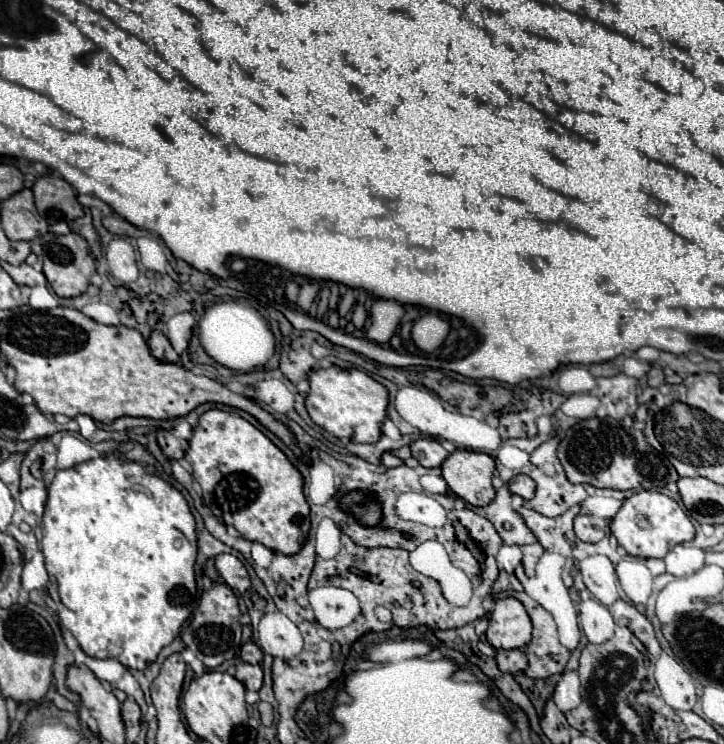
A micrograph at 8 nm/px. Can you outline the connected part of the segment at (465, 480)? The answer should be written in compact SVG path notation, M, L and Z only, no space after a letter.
M456 449L442 463L442 477L452 493L470 505L484 507L494 499L494 459L472 449Z

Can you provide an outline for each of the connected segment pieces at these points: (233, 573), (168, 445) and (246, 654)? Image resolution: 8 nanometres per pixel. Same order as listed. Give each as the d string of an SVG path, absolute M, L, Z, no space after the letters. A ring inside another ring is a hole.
M232 553L216 555L216 569L218 569L220 577L224 579L224 583L228 583L232 589L236 589L240 593L250 589L248 571L242 565L242 561L238 557L234 557Z
M160 429L158 431L158 445L162 449L162 453L168 457L168 459L182 459L184 457L184 449L182 449L182 443L168 431Z
M248 641L248 643L242 645L240 659L246 661L246 663L252 663L252 665L258 665L262 661L262 651L260 651L260 647L254 641Z

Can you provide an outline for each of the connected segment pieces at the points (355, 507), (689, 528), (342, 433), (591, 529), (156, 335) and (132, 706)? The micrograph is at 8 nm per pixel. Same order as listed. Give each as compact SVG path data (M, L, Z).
M352 489L346 493L336 493L334 497L338 507L352 515L362 527L378 527L382 523L382 503L376 493Z
M640 491L624 501L610 523L610 531L628 555L664 559L674 545L692 541L696 529L690 521L690 515L674 499L656 491Z
M318 369L308 373L310 393L306 397L306 409L316 425L336 437L346 437L356 443L376 443L380 439L380 425L386 417L388 391L376 379L360 369Z
M578 515L574 521L574 533L586 543L598 543L606 535L608 523L594 515Z
M154 329L152 335L150 335L150 339L148 339L148 345L150 345L152 355L154 355L156 359L160 359L160 361L170 361L170 363L178 363L178 361L180 361L178 353L172 349L168 337L166 337L162 331Z
M128 697L122 703L122 719L124 719L124 725L138 725L140 723L140 707L136 705L136 701L132 701L132 697Z

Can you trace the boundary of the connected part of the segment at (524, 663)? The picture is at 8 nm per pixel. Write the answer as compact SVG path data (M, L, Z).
M500 649L496 655L496 663L498 663L498 669L504 673L516 673L528 667L528 659L520 649L512 649L512 651Z

